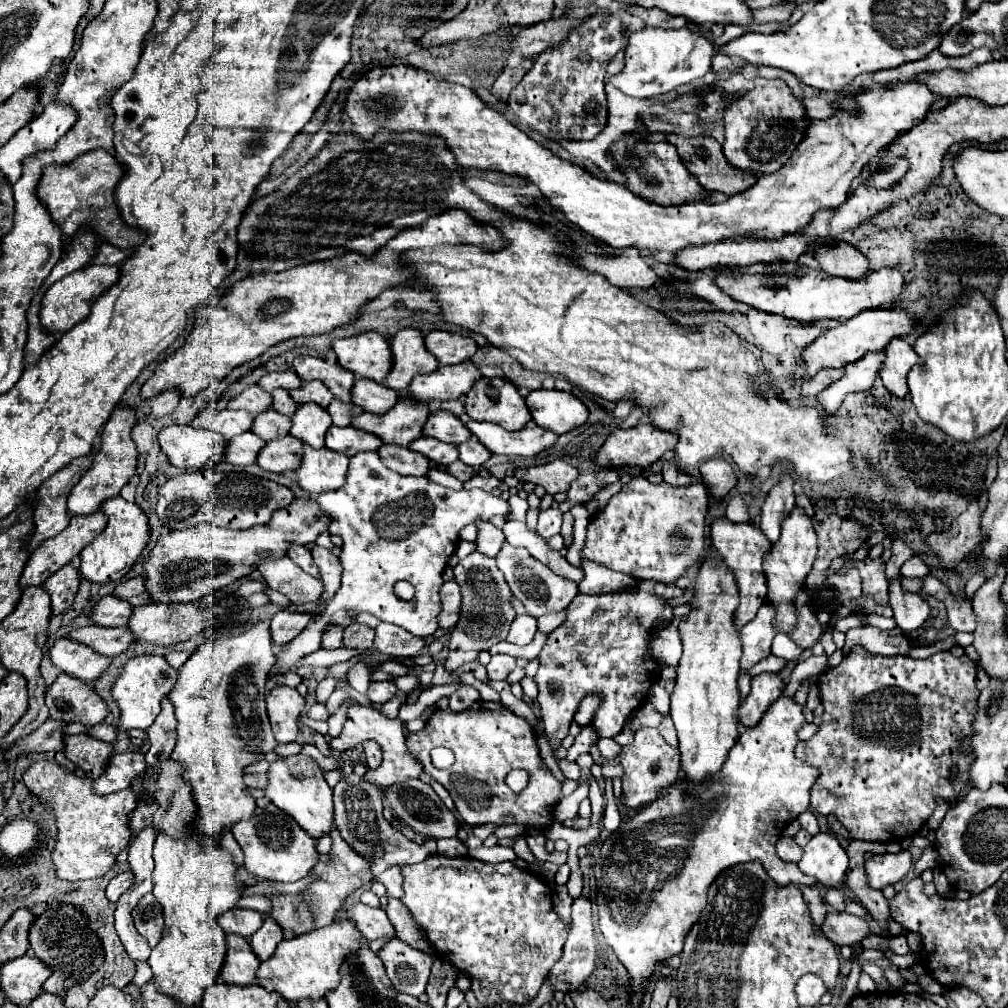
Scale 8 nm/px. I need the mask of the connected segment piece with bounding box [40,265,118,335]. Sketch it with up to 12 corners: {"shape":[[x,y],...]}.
{"shape":[[88,265],[42,297],[44,331],[64,333],[116,281],[118,267]]}

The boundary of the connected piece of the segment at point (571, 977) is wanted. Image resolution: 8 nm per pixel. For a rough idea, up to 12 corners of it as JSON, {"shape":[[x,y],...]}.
{"shape":[[590,901],[572,903],[554,991],[586,983],[598,951]]}

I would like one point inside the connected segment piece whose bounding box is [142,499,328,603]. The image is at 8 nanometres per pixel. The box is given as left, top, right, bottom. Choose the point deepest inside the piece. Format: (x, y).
(184, 565)

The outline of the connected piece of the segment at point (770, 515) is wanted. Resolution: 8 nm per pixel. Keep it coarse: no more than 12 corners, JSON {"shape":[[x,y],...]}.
{"shape":[[782,477],[762,505],[760,529],[770,543],[794,509],[794,481]]}

